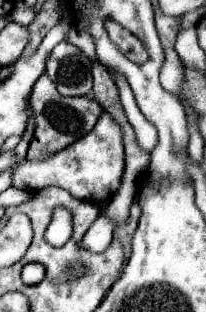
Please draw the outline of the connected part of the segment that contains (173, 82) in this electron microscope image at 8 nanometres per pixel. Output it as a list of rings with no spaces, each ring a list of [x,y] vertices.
[[[164,48],[164,54],[166,54],[166,60],[164,60],[164,66],[162,66],[162,82],[164,82],[164,88],[176,96],[180,96],[180,84],[182,84],[182,64],[180,64],[180,58],[176,54],[174,48]]]

